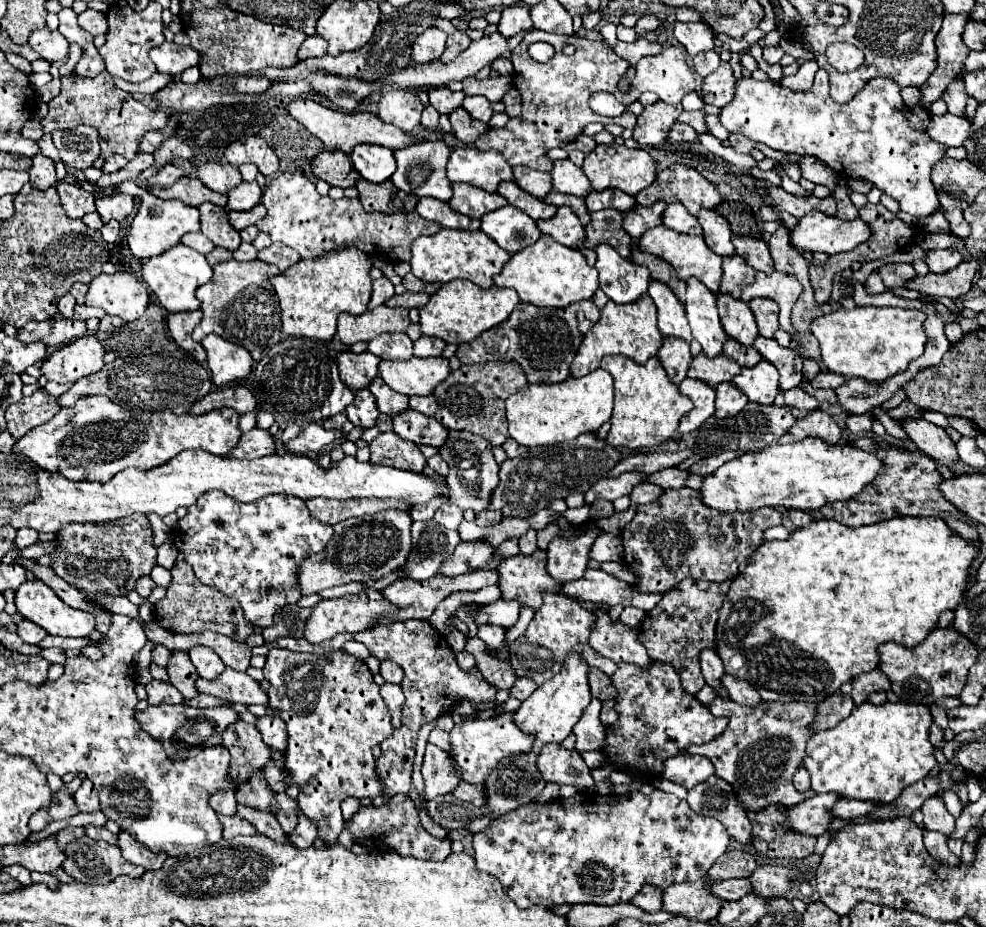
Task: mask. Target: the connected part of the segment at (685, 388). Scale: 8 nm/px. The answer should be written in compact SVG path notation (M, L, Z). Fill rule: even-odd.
M695 379L681 381L679 391L681 395L693 401L693 409L679 423L679 433L689 433L701 427L715 413L715 391L709 385Z

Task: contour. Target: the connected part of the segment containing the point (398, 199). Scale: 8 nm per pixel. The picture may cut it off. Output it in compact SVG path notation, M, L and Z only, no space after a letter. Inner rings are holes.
M365 179L357 181L359 201L365 211L381 211L381 213L397 213L397 211L413 211L411 197L399 191L391 181L385 183L369 183Z

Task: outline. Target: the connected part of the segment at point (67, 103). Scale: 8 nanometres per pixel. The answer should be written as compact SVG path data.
M103 71L93 79L81 77L77 73L61 77L61 93L49 101L49 113L41 123L45 133L51 133L55 129L73 129L77 125L91 125L99 133L101 159L117 153L131 161L139 151L141 137L147 131L161 131L167 125L167 119L169 117L165 111L149 109L141 101L133 99L129 93L117 89L111 81L111 75Z

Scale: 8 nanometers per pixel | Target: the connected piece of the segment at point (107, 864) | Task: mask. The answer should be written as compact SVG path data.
M89 837L73 839L65 847L65 865L61 867L79 883L109 883L119 875L141 877L145 873L141 865L125 861L117 845Z

